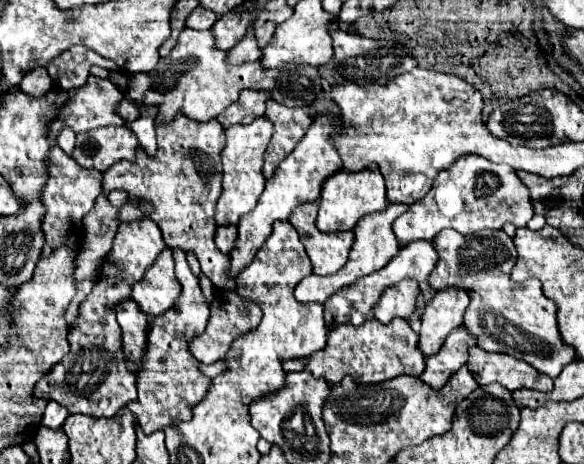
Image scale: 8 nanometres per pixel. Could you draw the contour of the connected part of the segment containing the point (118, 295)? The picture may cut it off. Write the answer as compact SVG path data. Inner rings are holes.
M149 218L121 224L113 242L113 250L101 266L99 284L93 288L89 298L79 308L79 318L69 332L71 352L35 386L35 396L55 400L65 406L71 414L85 414L91 418L111 418L127 402L137 398L135 372L129 370L123 358L121 328L115 318L115 304L131 296L131 284L141 280L145 270L155 262L159 252L165 248L157 224Z

